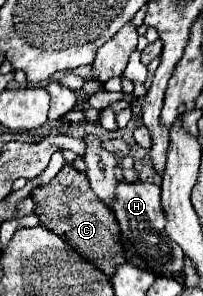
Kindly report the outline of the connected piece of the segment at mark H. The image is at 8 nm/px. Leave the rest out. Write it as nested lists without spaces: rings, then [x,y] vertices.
[[[120,182],[116,190],[114,214],[118,218],[124,238],[132,242],[134,250],[146,260],[152,272],[156,274],[182,274],[184,272],[184,252],[176,242],[168,238],[164,230],[166,216],[160,206],[160,186],[148,184],[148,182],[136,182],[136,184]]]

